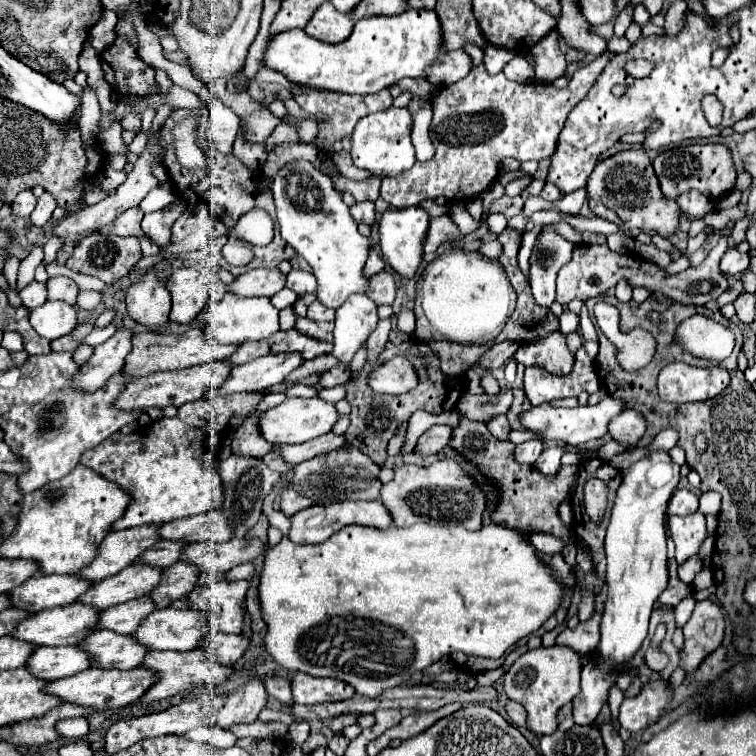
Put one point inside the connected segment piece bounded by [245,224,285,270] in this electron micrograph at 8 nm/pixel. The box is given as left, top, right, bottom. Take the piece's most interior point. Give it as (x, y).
(269, 256)

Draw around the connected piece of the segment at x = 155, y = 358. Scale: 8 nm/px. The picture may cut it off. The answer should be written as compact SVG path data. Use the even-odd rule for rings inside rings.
M191 328L181 336L161 336L161 334L153 334L151 330L135 332L133 350L127 356L123 372L129 378L141 378L141 376L147 376L147 374L153 374L159 370L181 370L181 368L205 364L211 360L225 360L225 358L233 356L233 352L237 352L237 348L239 348L239 344L237 346L219 344L219 342L205 338L201 328Z

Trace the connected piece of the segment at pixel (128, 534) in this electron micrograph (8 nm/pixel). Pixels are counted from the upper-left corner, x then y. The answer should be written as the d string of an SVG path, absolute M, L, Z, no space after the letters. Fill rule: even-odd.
M139 526L139 528L109 532L99 546L97 562L85 566L79 572L79 576L97 582L113 574L119 574L125 566L137 562L143 552L147 552L149 548L153 548L153 544L159 542L157 538L159 528L161 526Z

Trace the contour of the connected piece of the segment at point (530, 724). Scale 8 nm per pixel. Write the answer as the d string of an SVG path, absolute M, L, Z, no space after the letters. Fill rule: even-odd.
M539 646L523 656L519 656L513 666L505 674L505 694L521 702L527 710L527 728L537 736L553 734L557 730L555 714L557 710L571 702L579 690L579 674L581 674L581 654L567 646Z

